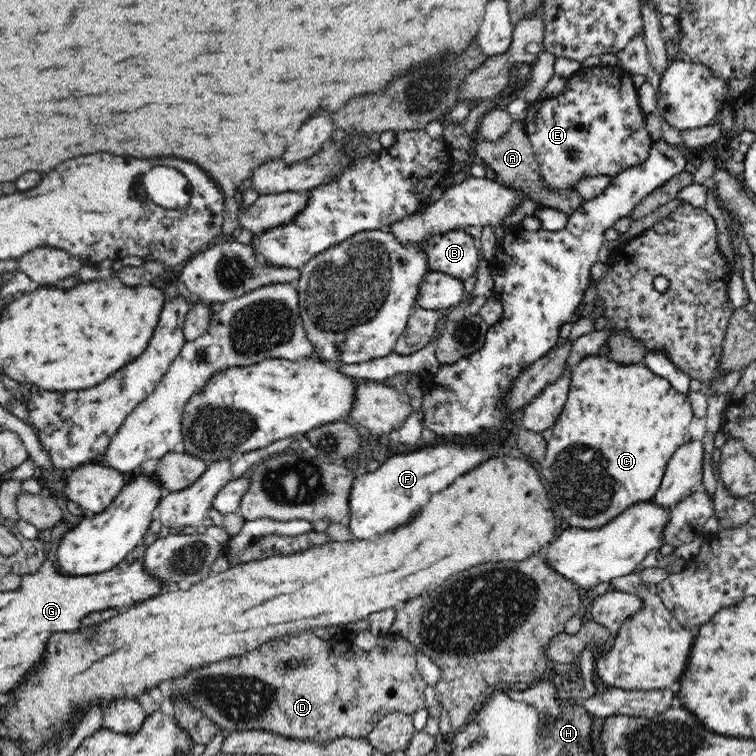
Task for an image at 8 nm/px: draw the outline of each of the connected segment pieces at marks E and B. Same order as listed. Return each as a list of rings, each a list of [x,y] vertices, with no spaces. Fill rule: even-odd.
[[[582,65],[556,96],[547,96],[529,103],[528,114],[523,120],[525,130],[535,153],[538,171],[551,188],[575,189],[581,179],[599,175],[612,177],[628,168],[642,165],[648,159],[654,143],[646,127],[645,114],[638,102],[637,91],[630,74],[622,66]]]
[[[464,228],[446,232],[439,236],[433,236],[426,241],[426,261],[428,261],[428,272],[441,272],[456,280],[468,280],[477,273],[479,264],[479,251],[476,250],[476,239],[472,237]]]

